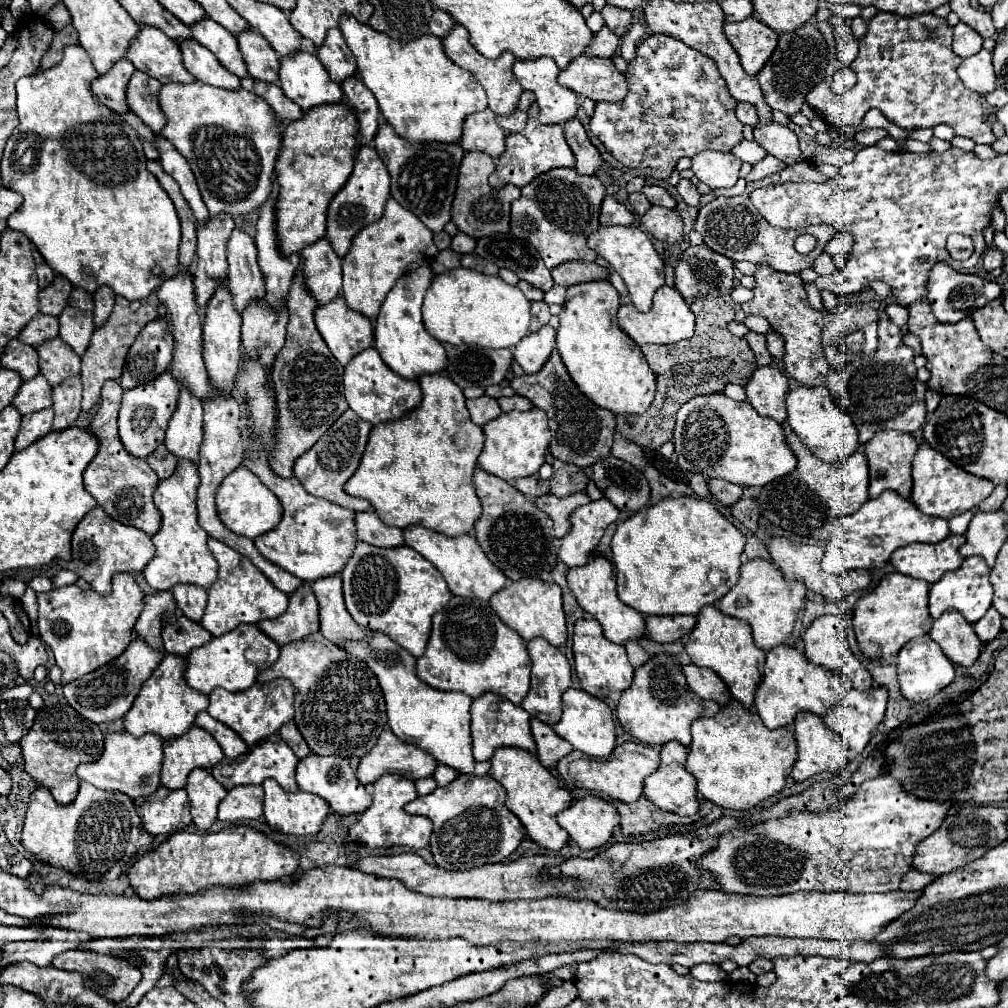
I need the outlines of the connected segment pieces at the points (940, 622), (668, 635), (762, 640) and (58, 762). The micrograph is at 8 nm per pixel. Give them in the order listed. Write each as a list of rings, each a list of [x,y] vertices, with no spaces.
[[[958,611],[942,613],[942,617],[934,621],[928,635],[934,643],[940,645],[942,653],[956,665],[972,667],[982,651],[978,635]]]
[[[650,615],[646,617],[648,635],[658,643],[674,643],[678,639],[684,639],[690,635],[694,625],[696,625],[696,617],[692,615],[668,615],[668,617]]]
[[[752,559],[742,565],[740,581],[720,599],[718,609],[728,617],[746,621],[752,627],[756,647],[768,651],[774,649],[774,645],[796,645],[800,635],[804,597],[806,587],[802,581],[786,581],[774,563],[764,559]]]
[[[66,701],[46,705],[36,713],[34,725],[20,739],[22,757],[24,757],[24,769],[26,773],[54,795],[56,803],[68,805],[76,799],[78,793],[78,777],[76,767],[80,763],[92,763],[96,761],[104,751],[104,735],[100,727],[88,719],[84,719],[80,713],[76,713]]]

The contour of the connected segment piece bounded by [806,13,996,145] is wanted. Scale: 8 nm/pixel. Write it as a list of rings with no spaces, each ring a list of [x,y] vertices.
[[[878,13],[868,23],[868,33],[862,39],[858,59],[854,59],[850,65],[858,75],[858,83],[844,95],[836,95],[830,89],[830,79],[840,67],[840,61],[834,57],[833,29],[828,23],[816,23],[816,27],[831,48],[832,57],[826,77],[806,95],[806,103],[830,127],[856,127],[862,123],[866,111],[876,107],[888,121],[902,129],[932,129],[940,123],[946,123],[956,131],[956,135],[970,137],[976,143],[992,145],[996,139],[990,125],[984,121],[980,95],[966,89],[956,75],[962,59],[952,53],[952,29],[948,27],[946,19],[940,19],[932,13],[908,19],[890,13]]]

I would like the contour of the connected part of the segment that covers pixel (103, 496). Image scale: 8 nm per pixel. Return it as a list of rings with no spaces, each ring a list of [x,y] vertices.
[[[106,381],[102,387],[102,401],[96,417],[90,423],[90,431],[96,433],[100,439],[100,449],[96,457],[90,461],[84,473],[84,487],[88,493],[94,495],[98,505],[106,511],[108,517],[114,521],[120,521],[124,525],[132,525],[136,529],[142,529],[148,535],[154,535],[160,529],[160,513],[152,501],[154,489],[158,487],[158,475],[150,469],[150,465],[144,459],[132,457],[126,453],[124,445],[120,443],[118,437],[118,409],[120,409],[120,399],[122,399],[122,387],[118,381]]]

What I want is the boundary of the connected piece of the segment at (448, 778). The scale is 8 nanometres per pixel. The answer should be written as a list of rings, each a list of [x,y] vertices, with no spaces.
[[[438,765],[432,777],[438,783],[438,787],[446,787],[448,783],[452,783],[458,777],[458,771],[454,771],[452,767],[446,767],[446,765]]]

